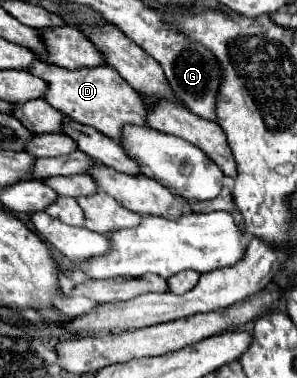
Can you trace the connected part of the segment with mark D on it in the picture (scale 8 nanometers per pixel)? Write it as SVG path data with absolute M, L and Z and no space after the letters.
M36 61L30 67L30 73L48 83L48 95L44 95L44 99L52 103L52 107L64 111L70 119L78 123L98 129L100 133L104 133L114 141L122 141L124 125L146 125L146 119L152 111L152 107L144 103L140 93L128 87L128 83L124 83L120 73L110 65L70 71L60 65Z

